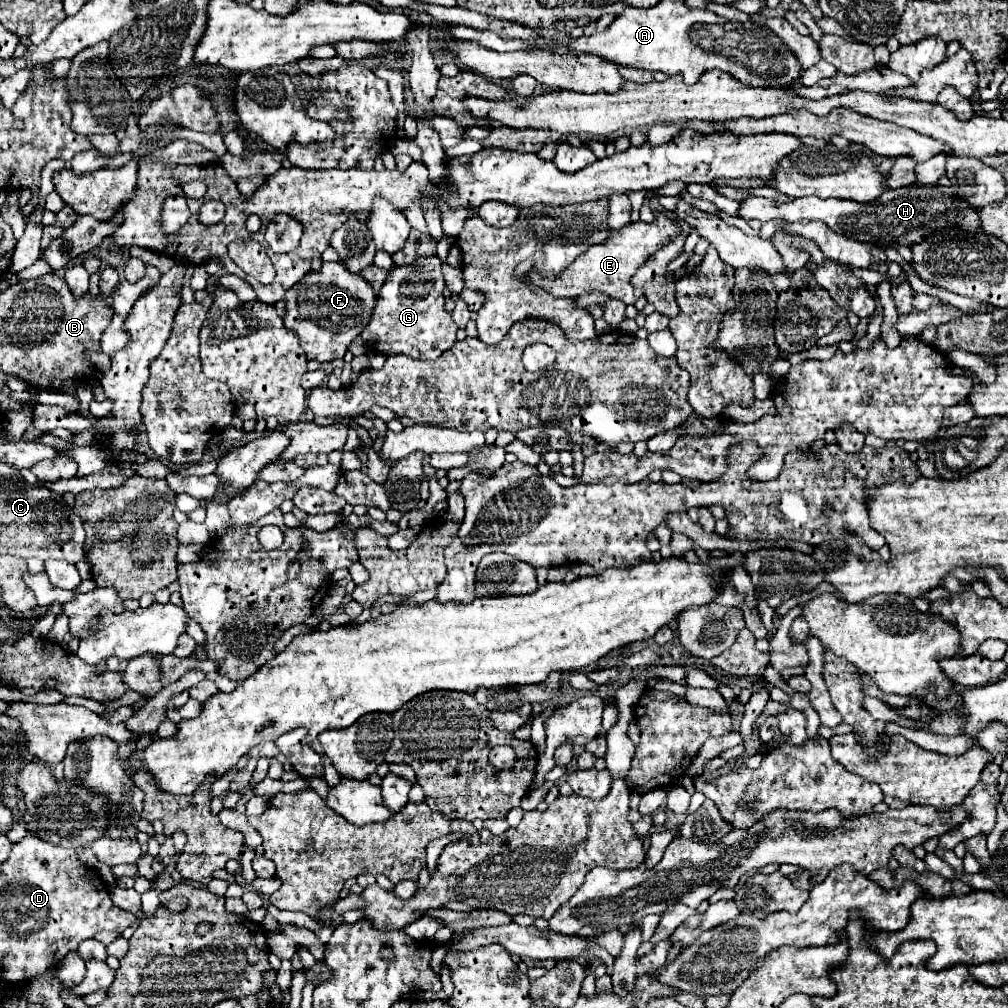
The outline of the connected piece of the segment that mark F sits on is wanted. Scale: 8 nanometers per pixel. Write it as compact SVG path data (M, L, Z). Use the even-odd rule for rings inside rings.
M339 262L325 264L333 264L333 268L321 268L319 272L303 276L275 304L275 310L283 318L283 326L299 336L299 344L303 346L307 360L317 362L331 362L345 356L351 342L357 338L363 326L367 326L377 300L371 284L365 278L351 274Z

